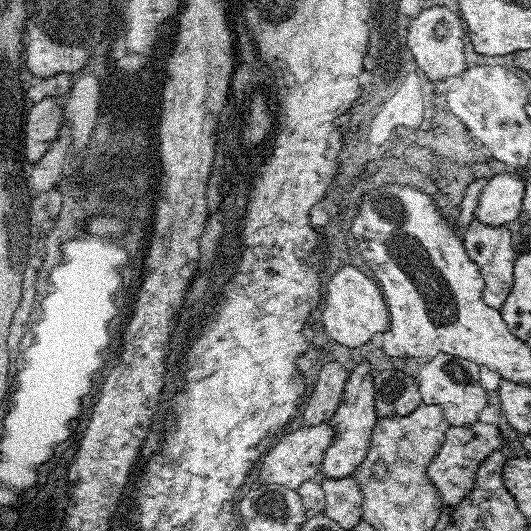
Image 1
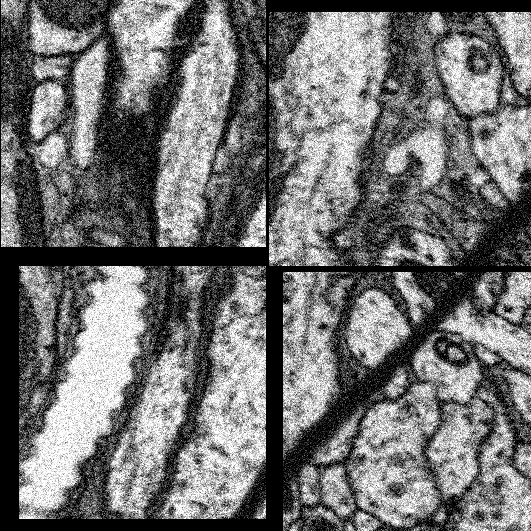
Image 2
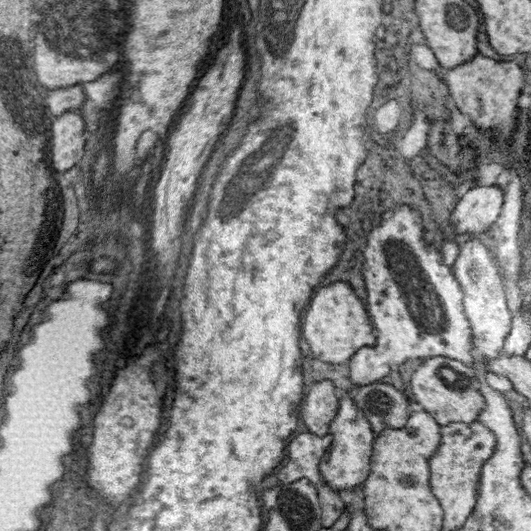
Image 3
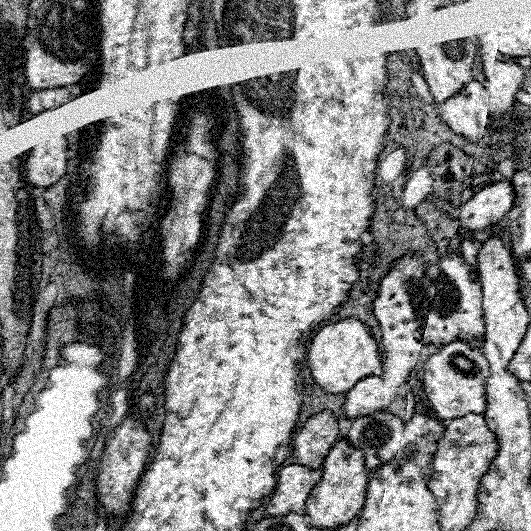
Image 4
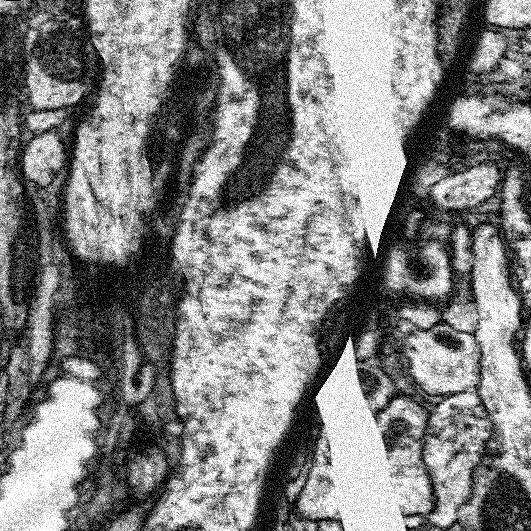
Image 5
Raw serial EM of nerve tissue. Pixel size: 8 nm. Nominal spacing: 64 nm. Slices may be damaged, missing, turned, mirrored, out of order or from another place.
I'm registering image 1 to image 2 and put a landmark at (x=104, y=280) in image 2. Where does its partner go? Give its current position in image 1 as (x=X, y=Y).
(x=67, y=291)

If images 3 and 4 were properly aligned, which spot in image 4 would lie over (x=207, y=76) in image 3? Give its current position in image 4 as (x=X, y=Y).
(x=182, y=113)

